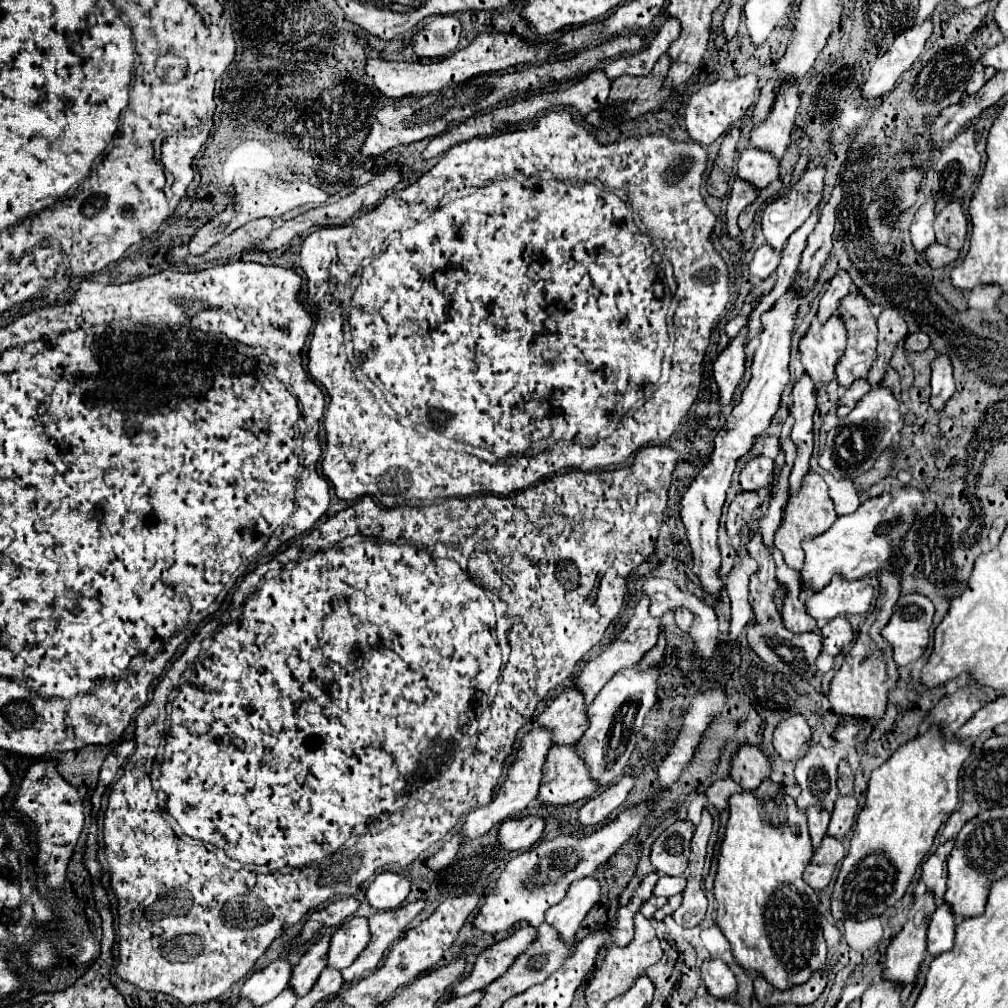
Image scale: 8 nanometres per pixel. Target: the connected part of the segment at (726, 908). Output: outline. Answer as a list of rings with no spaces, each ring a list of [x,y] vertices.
[[[775,776],[763,780],[755,792],[743,790],[729,796],[729,820],[725,838],[721,842],[713,888],[713,896],[719,904],[715,922],[729,940],[735,960],[745,970],[757,970],[767,978],[769,984],[773,984],[773,988],[779,990],[807,982],[815,970],[823,968],[827,954],[821,914],[817,912],[817,892],[801,878],[805,866],[811,860],[811,852],[813,846],[807,830],[807,816],[799,812],[795,798],[783,792],[781,782]]]

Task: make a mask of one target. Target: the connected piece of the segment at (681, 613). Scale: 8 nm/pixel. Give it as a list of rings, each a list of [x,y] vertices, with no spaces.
[[[679,608],[679,610],[675,610],[675,620],[677,620],[677,626],[687,632],[689,626],[691,626],[691,622],[693,622],[693,616],[685,608]]]

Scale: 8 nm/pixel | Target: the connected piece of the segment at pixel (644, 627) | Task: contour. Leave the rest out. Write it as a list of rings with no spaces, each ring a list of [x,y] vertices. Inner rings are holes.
[[[643,596],[643,598],[639,600],[639,604],[635,606],[635,612],[633,612],[631,620],[627,622],[625,630],[617,636],[617,640],[615,640],[603,654],[599,654],[597,658],[589,660],[589,662],[583,666],[581,674],[577,676],[577,680],[575,680],[575,690],[579,690],[579,692],[583,694],[587,706],[597,698],[597,694],[601,692],[601,688],[611,680],[611,676],[615,676],[615,672],[621,672],[623,668],[631,668],[631,664],[637,664],[637,662],[641,660],[641,656],[655,646],[657,636],[659,636],[659,624],[661,624],[661,620],[659,620],[659,618],[653,618],[653,616],[649,614],[649,598]]]

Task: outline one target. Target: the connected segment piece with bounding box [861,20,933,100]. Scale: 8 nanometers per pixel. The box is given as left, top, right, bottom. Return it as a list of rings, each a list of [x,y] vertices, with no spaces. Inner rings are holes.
[[[927,20],[923,24],[915,24],[913,28],[897,36],[891,48],[887,50],[887,54],[877,58],[877,62],[871,66],[869,78],[861,86],[861,96],[869,100],[889,92],[899,80],[899,76],[905,70],[909,70],[911,64],[917,60],[931,32],[933,32],[933,26]]]

